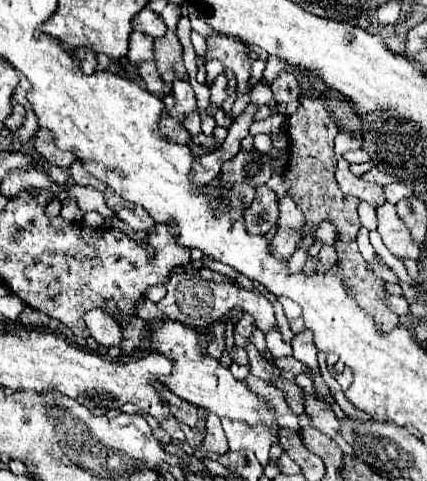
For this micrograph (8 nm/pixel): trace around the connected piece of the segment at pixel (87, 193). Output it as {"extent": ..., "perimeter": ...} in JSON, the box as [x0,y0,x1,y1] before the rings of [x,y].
{"extent":[69,185,111,217],"perimeter":[[[73,185],[73,187],[69,187],[69,197],[77,203],[77,207],[83,213],[97,211],[103,217],[111,217],[111,209],[107,209],[107,205],[103,203],[103,193],[101,191],[93,191],[93,187]]]}

